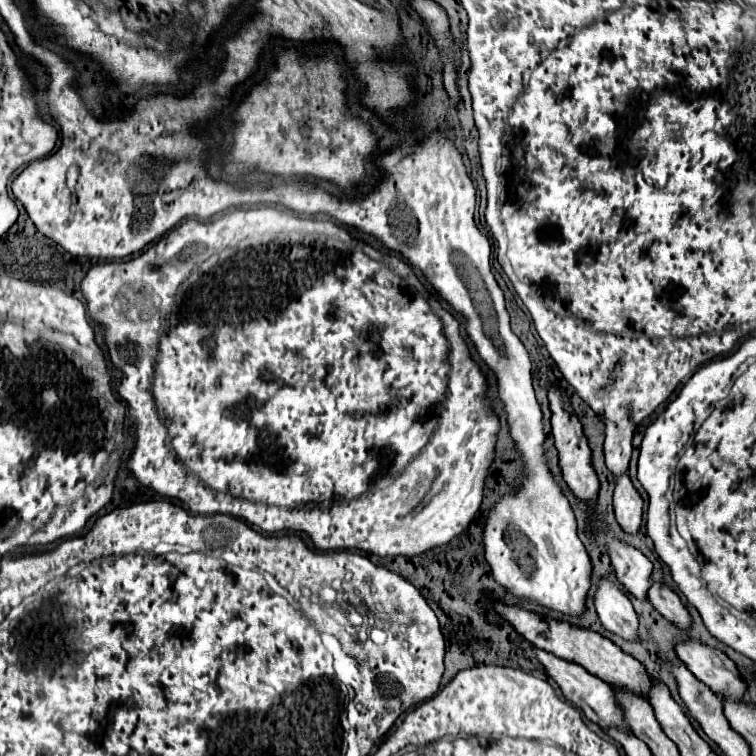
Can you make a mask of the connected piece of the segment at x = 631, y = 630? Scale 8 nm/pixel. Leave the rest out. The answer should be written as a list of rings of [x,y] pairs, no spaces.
[[[608,578],[600,580],[600,588],[594,598],[600,622],[612,634],[624,640],[640,640],[638,636],[638,614],[634,612],[630,598],[616,588]]]

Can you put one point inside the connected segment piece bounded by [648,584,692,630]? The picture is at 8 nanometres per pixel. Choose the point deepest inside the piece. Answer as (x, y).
(667, 602)

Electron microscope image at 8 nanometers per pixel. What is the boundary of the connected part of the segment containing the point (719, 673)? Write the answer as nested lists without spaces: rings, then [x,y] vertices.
[[[688,638],[676,646],[676,654],[700,682],[708,684],[716,696],[724,696],[724,692],[728,692],[732,700],[744,700],[746,684],[736,664],[724,652],[710,648],[700,640]]]

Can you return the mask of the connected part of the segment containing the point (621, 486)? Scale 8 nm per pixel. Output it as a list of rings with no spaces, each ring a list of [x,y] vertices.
[[[624,474],[616,478],[614,490],[614,514],[616,522],[626,534],[638,534],[642,526],[642,498],[632,486],[630,478]]]

